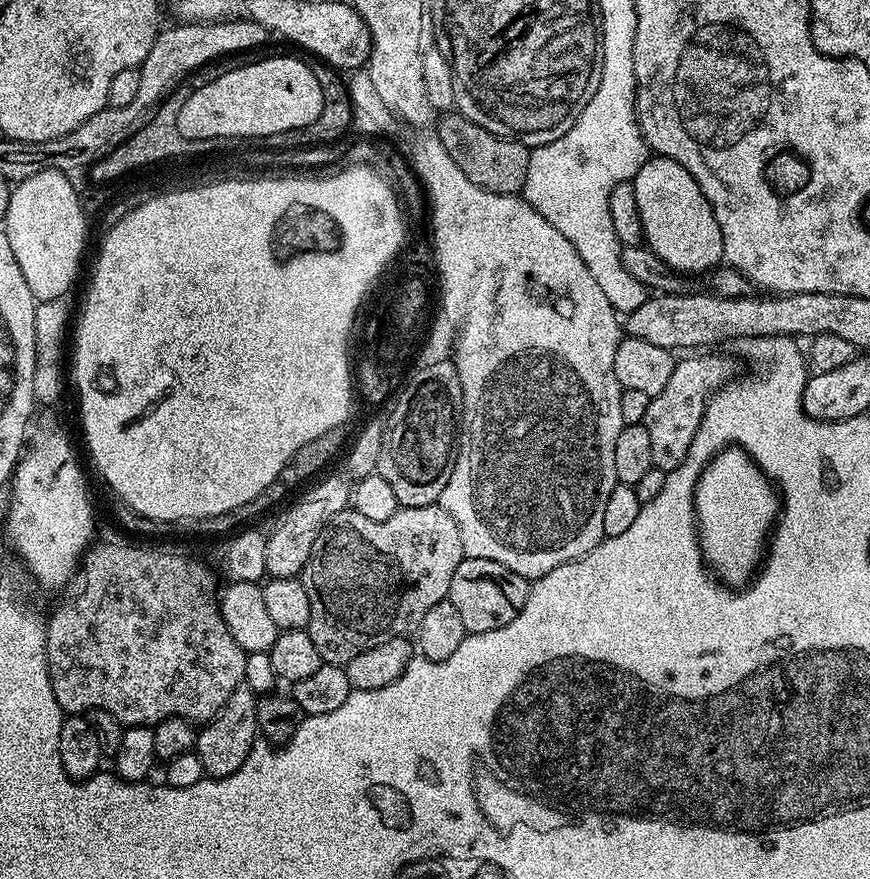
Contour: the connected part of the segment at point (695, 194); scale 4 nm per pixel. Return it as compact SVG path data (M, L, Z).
M652 154L642 166L642 170L638 170L638 174L632 177L630 183L632 197L636 200L644 231L643 243L651 252L658 254L658 258L662 258L662 262L666 262L666 266L670 266L673 272L677 274L705 272L708 274L724 260L724 235L718 226L718 218L714 218L714 210L706 194L702 194L698 182L694 182L686 166L682 166L677 160Z

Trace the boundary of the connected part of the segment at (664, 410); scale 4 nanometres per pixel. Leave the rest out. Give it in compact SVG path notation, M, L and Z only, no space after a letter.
M688 354L688 356L683 360L683 358L677 359L676 361L676 369L674 370L674 374L670 374L669 381L666 382L666 387L662 389L657 396L651 397L648 401L648 405L646 406L646 414L643 418L643 423L646 426L646 431L650 434L650 454L652 455L652 467L660 468L665 474L672 471L672 469L678 467L683 460L686 458L686 454L690 450L690 442L694 442L694 434L698 430L698 426L702 422L702 418L704 417L704 411L706 410L706 406L708 405L708 401L713 392L717 391L725 383L726 375L724 376L724 364L719 360L716 356L702 356L706 354Z

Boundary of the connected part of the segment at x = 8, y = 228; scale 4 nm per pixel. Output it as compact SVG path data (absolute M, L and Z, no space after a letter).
M43 168L30 178L19 181L12 188L10 202L2 218L2 231L10 242L10 250L14 250L18 270L22 270L22 278L26 278L26 286L30 286L37 301L67 297L70 292L68 287L75 282L80 259L84 256L84 235L88 232L88 220L84 217L79 194L68 180L71 179L67 172L60 172L56 168Z

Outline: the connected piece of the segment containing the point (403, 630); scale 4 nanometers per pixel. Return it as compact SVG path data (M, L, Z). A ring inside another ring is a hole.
M442 506L401 508L386 522L373 522L351 510L333 516L320 529L318 538L314 538L310 558L306 558L306 566L298 577L310 597L310 622L306 630L321 661L346 666L354 654L362 654L362 650L378 642L415 633L426 610L446 599L450 578L454 578L454 570L465 558L462 534L458 534L454 518Z

